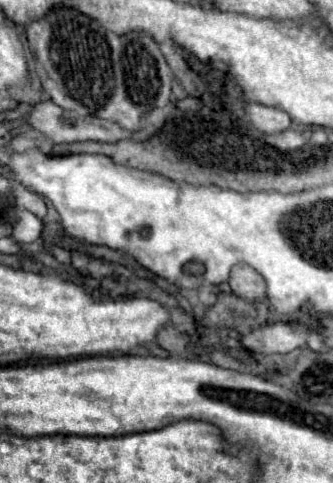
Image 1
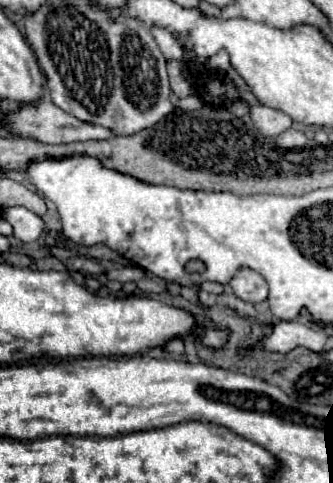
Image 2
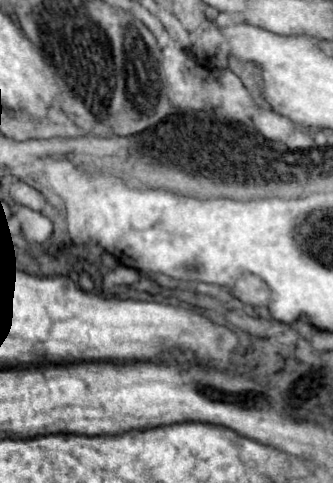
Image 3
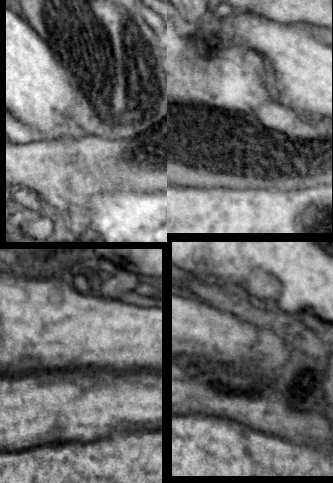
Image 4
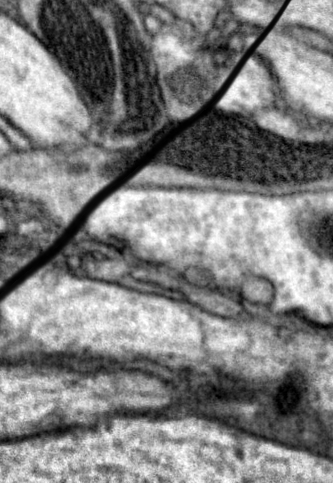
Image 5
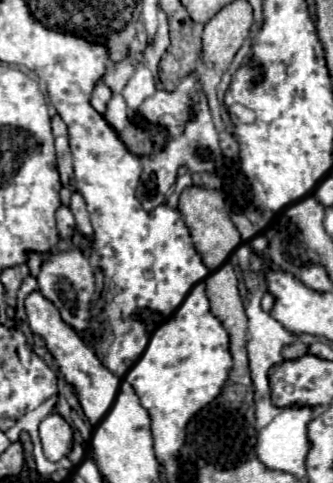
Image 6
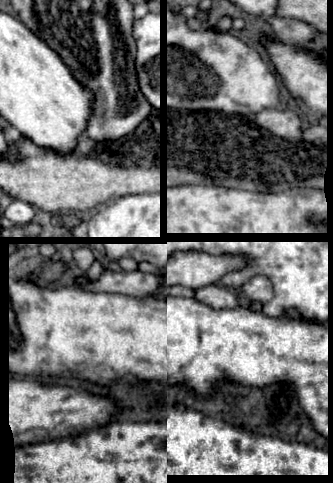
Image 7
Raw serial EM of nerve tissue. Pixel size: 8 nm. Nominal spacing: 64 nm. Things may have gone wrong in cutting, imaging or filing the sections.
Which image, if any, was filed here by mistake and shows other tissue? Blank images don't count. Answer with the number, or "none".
6

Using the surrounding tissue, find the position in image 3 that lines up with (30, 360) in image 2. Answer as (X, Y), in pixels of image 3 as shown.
(34, 362)

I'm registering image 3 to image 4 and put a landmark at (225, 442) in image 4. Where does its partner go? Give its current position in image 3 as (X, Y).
(219, 448)

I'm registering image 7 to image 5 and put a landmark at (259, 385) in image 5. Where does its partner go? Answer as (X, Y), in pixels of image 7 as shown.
(256, 381)

